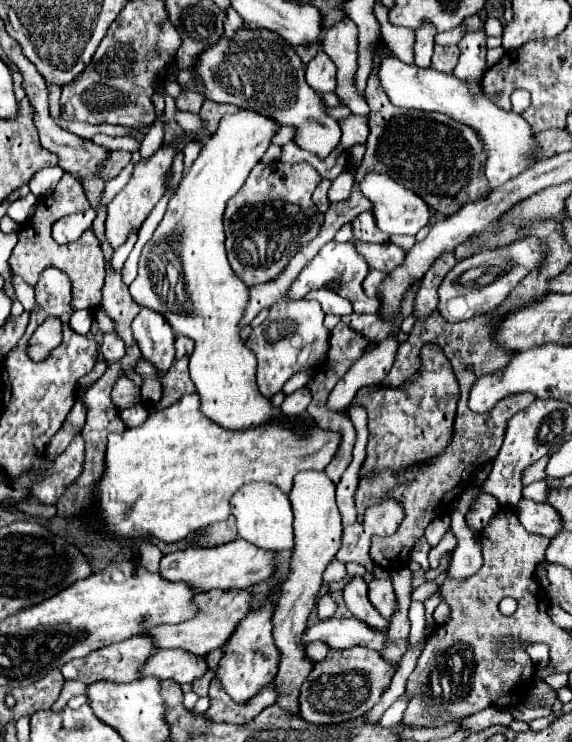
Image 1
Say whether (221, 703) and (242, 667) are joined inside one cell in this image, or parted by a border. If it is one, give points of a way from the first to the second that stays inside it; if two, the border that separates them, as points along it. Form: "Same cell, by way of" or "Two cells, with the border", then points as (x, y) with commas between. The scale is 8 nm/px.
Two cells, with the border (215, 678), (222, 684), (224, 691), (232, 698), (232, 701), (236, 703), (246, 704), (260, 693)

